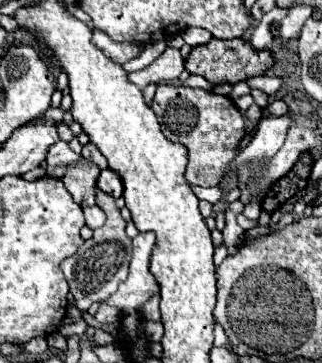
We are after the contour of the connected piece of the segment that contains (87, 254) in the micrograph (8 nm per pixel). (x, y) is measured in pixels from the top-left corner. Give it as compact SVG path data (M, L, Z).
M98 191L96 201L108 215L106 223L94 231L92 239L84 241L84 245L72 257L62 261L62 265L60 265L66 275L66 281L70 285L70 291L74 295L80 315L84 315L92 303L102 303L106 297L110 297L110 293L114 293L118 289L118 285L128 275L128 263L132 257L132 241L124 231L126 221L122 219L120 209L116 207L116 199L104 191Z

